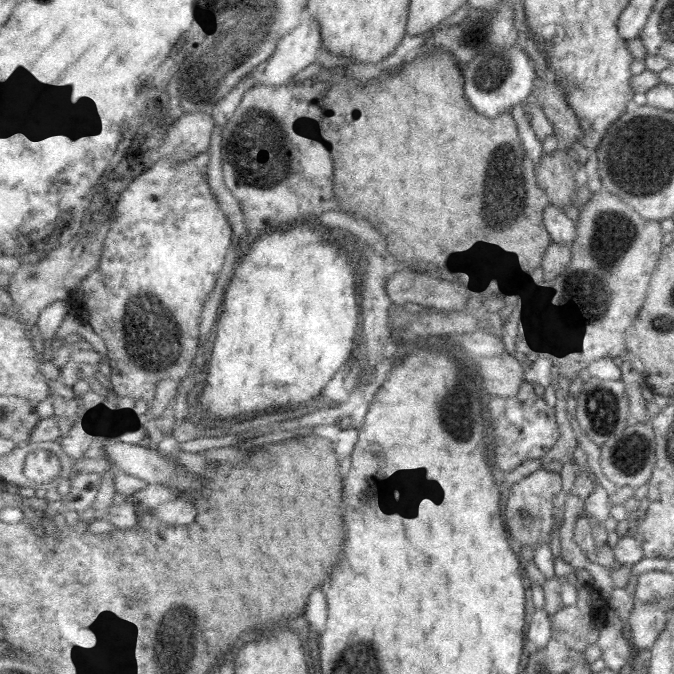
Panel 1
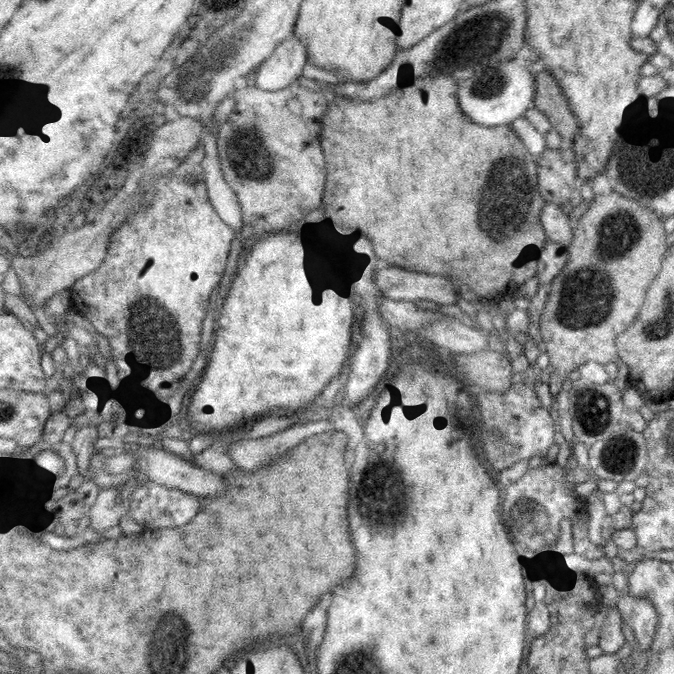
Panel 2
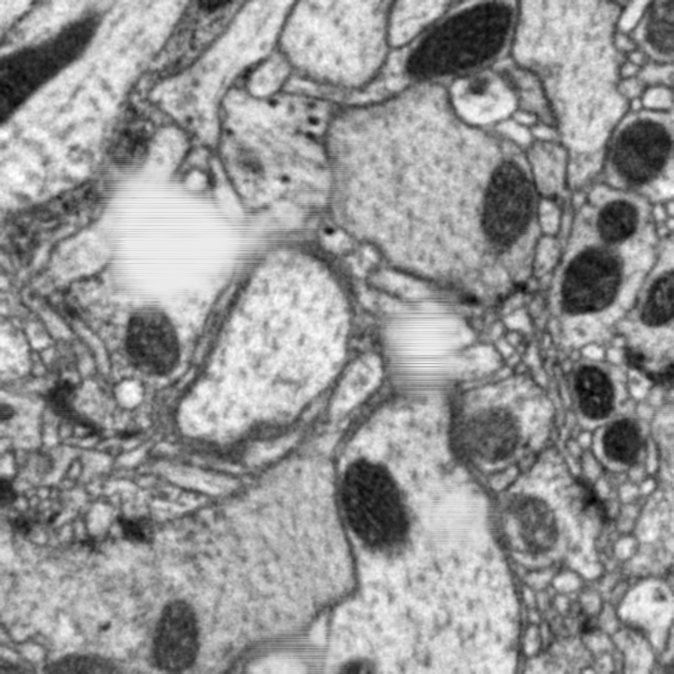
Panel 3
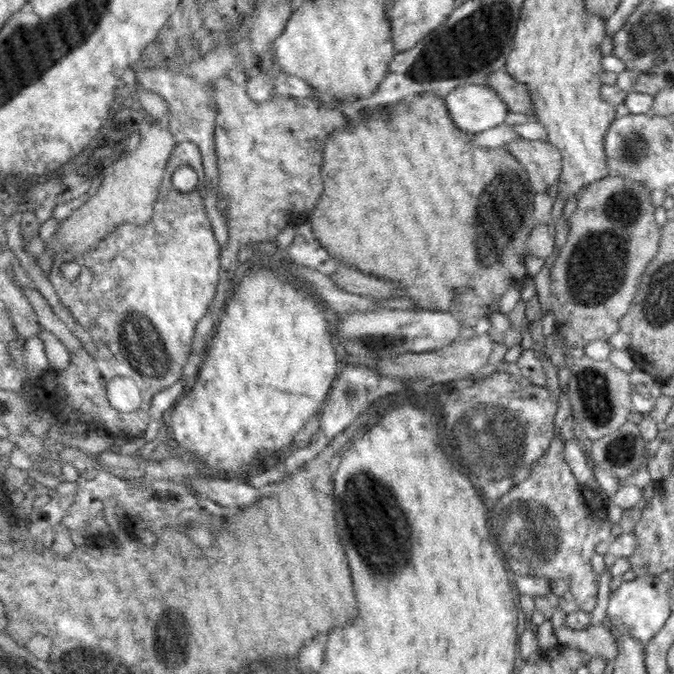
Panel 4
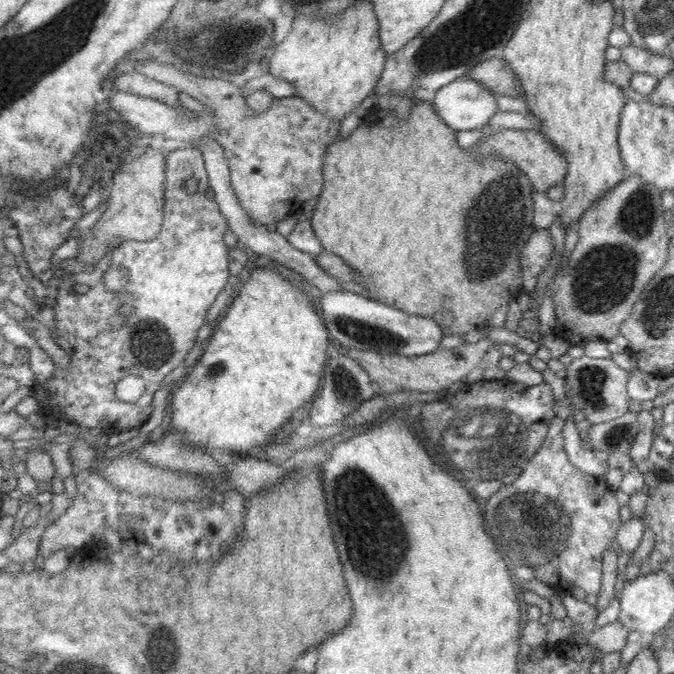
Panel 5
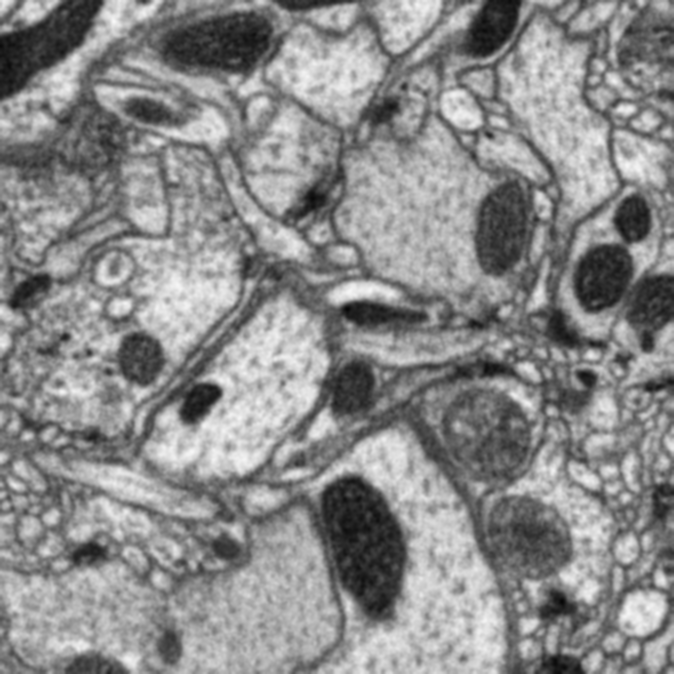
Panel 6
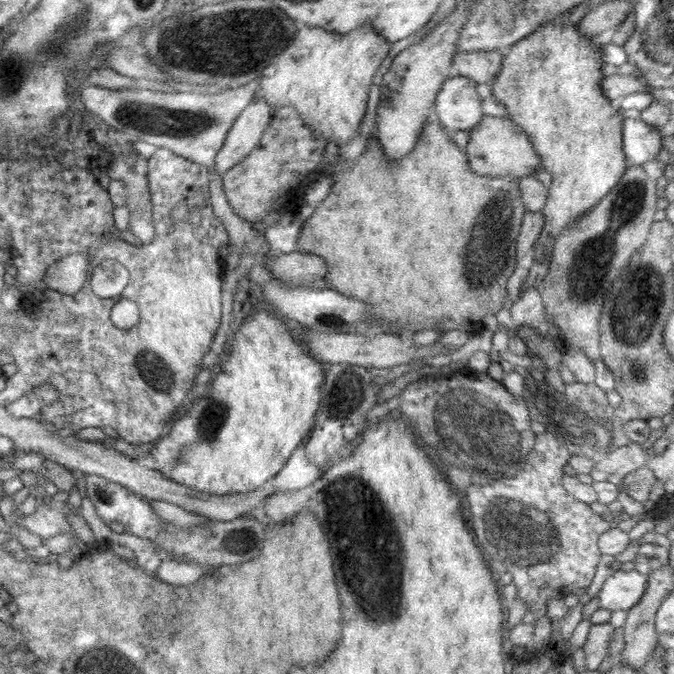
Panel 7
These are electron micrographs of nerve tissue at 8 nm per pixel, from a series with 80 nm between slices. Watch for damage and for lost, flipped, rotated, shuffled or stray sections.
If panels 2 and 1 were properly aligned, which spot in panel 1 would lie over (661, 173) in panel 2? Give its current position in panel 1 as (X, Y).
(651, 169)

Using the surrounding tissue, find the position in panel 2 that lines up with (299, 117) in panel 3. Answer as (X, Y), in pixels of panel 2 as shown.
(301, 115)

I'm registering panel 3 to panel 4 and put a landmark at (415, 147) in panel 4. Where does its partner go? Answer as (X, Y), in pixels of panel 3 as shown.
(418, 145)

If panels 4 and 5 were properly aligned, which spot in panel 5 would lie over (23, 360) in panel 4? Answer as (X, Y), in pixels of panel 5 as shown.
(35, 370)

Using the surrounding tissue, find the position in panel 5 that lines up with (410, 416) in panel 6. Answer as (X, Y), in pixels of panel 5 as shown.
(400, 431)

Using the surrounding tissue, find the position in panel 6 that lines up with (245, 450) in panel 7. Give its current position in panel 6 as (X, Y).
(224, 442)

